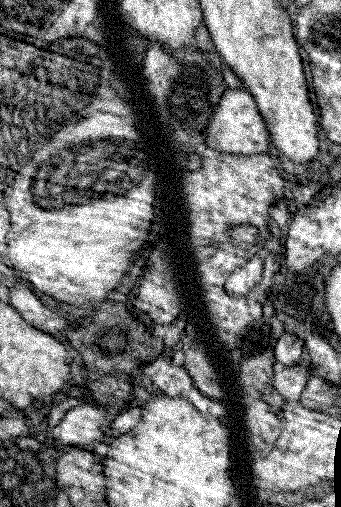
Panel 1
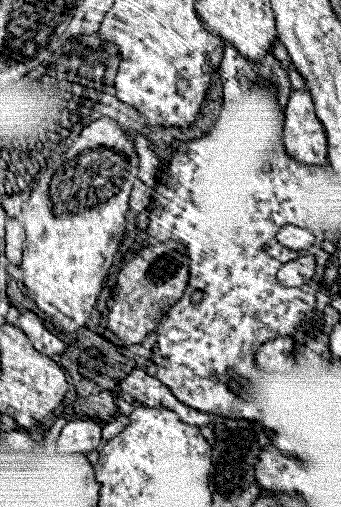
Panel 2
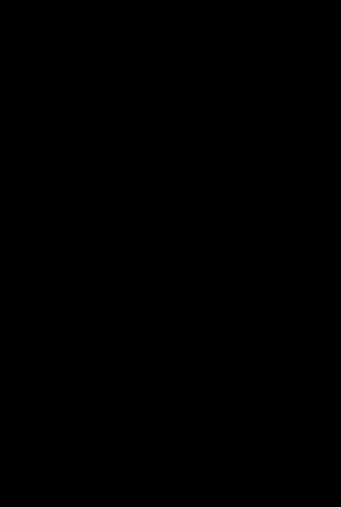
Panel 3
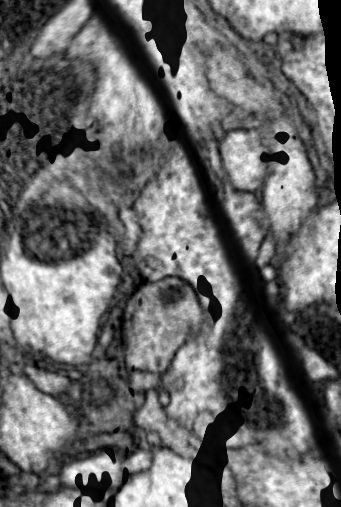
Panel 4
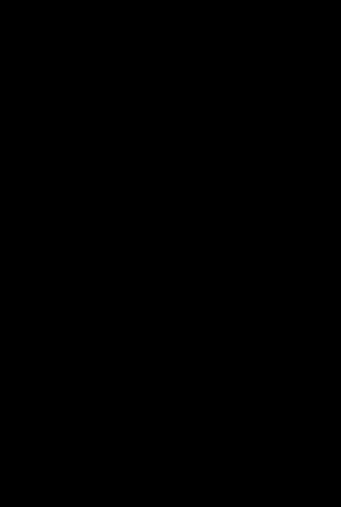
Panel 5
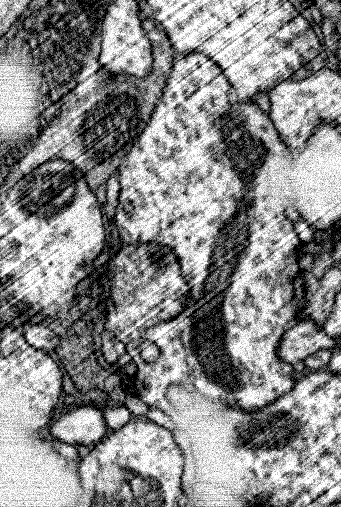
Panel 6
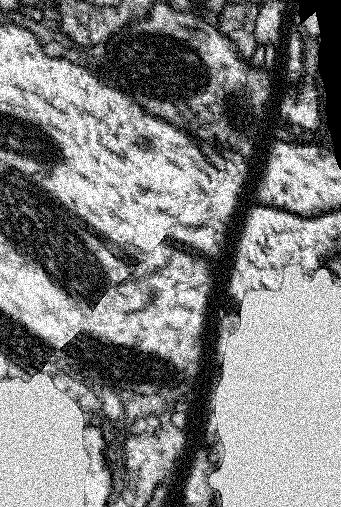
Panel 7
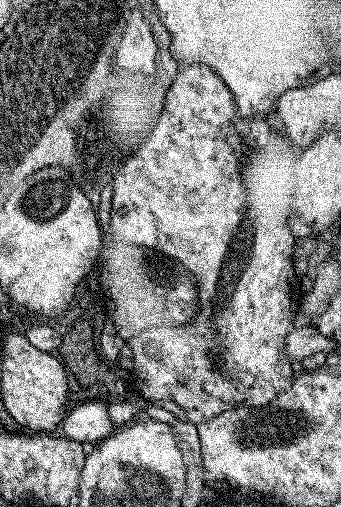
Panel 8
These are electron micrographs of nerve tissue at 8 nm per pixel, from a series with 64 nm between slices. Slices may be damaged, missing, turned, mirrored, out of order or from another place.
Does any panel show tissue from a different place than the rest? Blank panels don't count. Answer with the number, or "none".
7

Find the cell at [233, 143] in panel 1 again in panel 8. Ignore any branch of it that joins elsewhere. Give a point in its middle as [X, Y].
[335, 105]

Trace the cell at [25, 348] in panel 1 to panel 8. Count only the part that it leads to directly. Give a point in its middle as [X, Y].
[35, 384]

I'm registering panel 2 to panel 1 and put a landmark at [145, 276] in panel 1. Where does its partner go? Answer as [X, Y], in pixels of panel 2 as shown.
[113, 299]

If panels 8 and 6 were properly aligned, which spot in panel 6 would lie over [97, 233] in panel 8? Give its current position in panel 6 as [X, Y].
[103, 230]

